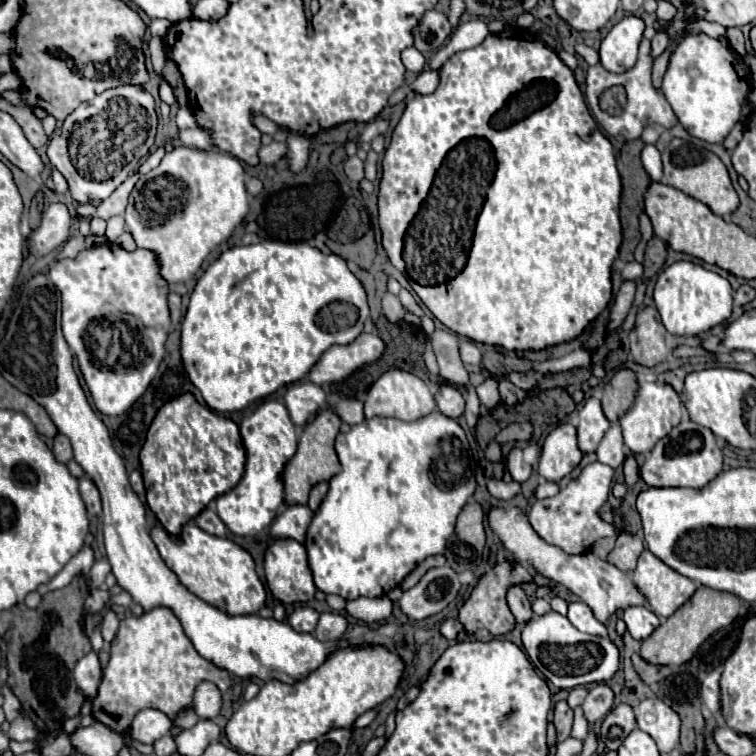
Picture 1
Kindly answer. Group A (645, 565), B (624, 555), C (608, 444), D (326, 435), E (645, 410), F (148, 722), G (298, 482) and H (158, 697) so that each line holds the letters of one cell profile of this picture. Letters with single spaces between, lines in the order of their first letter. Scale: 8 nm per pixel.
A
B
C
D G
E
F
H

